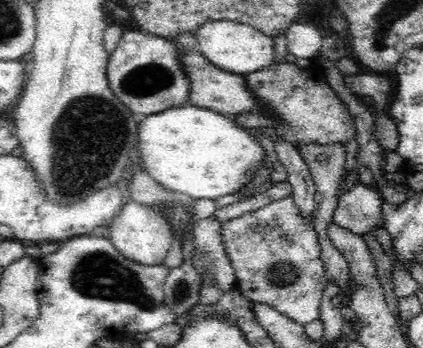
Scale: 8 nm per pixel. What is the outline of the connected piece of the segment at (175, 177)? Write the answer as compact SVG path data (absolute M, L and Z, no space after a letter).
M189 105L170 108L144 117L139 126L138 143L140 162L144 171L166 190L183 192L192 199L211 198L234 194L249 180L263 164L265 151L257 141L232 117L226 117L208 108Z

